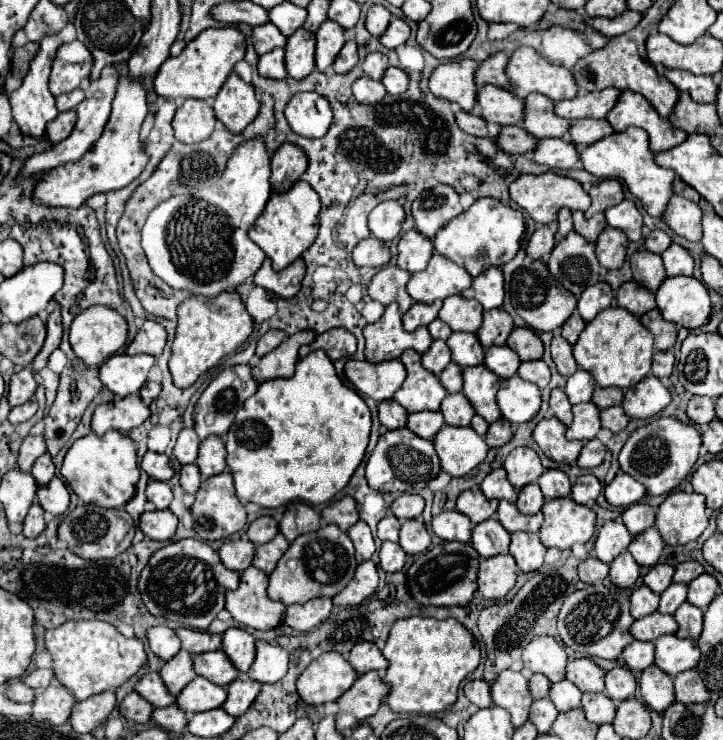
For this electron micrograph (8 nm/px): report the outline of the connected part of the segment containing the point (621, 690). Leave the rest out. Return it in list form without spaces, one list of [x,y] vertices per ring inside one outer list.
[[[612,668],[606,672],[606,694],[614,704],[632,698],[636,692],[634,674],[628,668]]]

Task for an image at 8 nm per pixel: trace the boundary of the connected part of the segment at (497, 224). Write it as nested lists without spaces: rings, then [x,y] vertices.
[[[478,198],[468,210],[464,210],[456,220],[450,220],[434,238],[434,248],[438,254],[454,260],[456,264],[464,266],[470,276],[478,276],[488,266],[502,268],[510,262],[522,244],[524,236],[524,216],[520,210],[502,204],[500,200],[492,198]]]

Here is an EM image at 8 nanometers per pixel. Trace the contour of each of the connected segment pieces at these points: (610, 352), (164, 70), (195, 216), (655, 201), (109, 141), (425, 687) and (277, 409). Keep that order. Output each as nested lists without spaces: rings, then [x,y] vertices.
[[[606,308],[598,312],[592,322],[586,324],[578,342],[574,344],[574,358],[578,366],[590,372],[598,386],[618,386],[622,390],[638,384],[652,366],[654,337],[642,324],[640,318],[630,314],[626,308]]]
[[[222,26],[222,28],[208,28],[200,32],[192,42],[186,44],[182,54],[170,56],[162,68],[158,70],[154,78],[154,90],[158,96],[164,98],[210,98],[216,96],[226,82],[226,78],[232,74],[234,66],[244,60],[246,54],[246,38],[244,34],[234,26]]]
[[[250,138],[236,146],[234,154],[228,158],[226,170],[218,180],[216,188],[200,190],[198,202],[196,192],[184,196],[172,196],[160,206],[156,206],[144,228],[142,228],[142,248],[146,252],[148,264],[156,276],[160,276],[168,286],[188,290],[190,294],[216,296],[224,290],[234,290],[246,278],[254,276],[254,272],[262,266],[266,254],[248,238],[250,226],[256,222],[260,212],[264,210],[270,198],[270,156],[266,152],[264,138]]]
[[[628,128],[624,132],[616,132],[614,136],[606,136],[604,140],[598,140],[596,144],[584,146],[580,150],[580,160],[584,168],[598,176],[598,178],[616,178],[622,180],[628,190],[642,202],[644,210],[654,216],[662,218],[668,206],[668,200],[674,196],[672,192],[672,182],[674,182],[674,172],[666,170],[662,166],[656,166],[654,154],[648,148],[648,134],[640,128]]]
[[[122,74],[114,98],[112,116],[104,128],[104,134],[84,154],[80,162],[62,164],[58,168],[52,168],[50,172],[44,172],[42,180],[34,186],[32,198],[48,208],[80,208],[80,204],[84,204],[94,194],[120,190],[128,186],[134,178],[140,176],[140,172],[148,162],[148,156],[144,154],[140,140],[140,126],[146,114],[148,114],[148,104],[142,84],[132,82],[126,74]]]
[[[402,618],[396,620],[382,650],[390,662],[384,682],[390,686],[386,704],[398,714],[436,714],[456,702],[460,682],[480,664],[474,636],[454,618]]]
[[[314,350],[310,352],[306,358],[298,360],[296,364],[296,372],[292,378],[274,378],[274,380],[268,380],[264,384],[258,386],[256,394],[250,396],[244,406],[240,408],[240,412],[236,414],[234,418],[234,424],[232,428],[228,430],[228,434],[224,436],[226,440],[226,450],[228,450],[228,456],[226,456],[226,464],[230,466],[230,472],[234,476],[234,486],[236,486],[236,496],[240,498],[242,504],[248,504],[248,502],[256,502],[260,504],[262,508],[278,508],[282,504],[290,504],[294,500],[300,500],[300,502],[310,502],[314,506],[318,504],[326,504],[330,502],[350,480],[350,476],[354,474],[354,470],[360,466],[364,454],[366,454],[366,446],[368,446],[368,438],[370,438],[370,410],[368,406],[364,404],[364,400],[354,392],[350,390],[348,386],[342,384],[342,380],[336,376],[336,370],[334,370],[334,364],[332,360],[328,360],[328,356],[320,350]]]

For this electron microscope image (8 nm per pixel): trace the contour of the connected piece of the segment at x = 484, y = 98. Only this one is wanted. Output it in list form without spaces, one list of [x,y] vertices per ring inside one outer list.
[[[488,84],[488,86],[478,90],[478,104],[480,104],[482,118],[486,122],[498,122],[502,126],[520,126],[524,122],[524,100],[518,98],[516,92]]]

